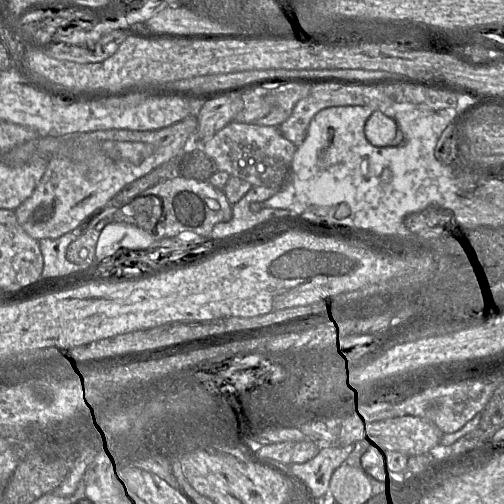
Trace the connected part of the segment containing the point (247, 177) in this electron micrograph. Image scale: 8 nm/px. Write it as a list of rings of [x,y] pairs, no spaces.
[[[235,121],[229,123],[202,143],[202,151],[214,161],[217,169],[227,172],[231,176],[241,178],[253,186],[264,186],[272,189],[280,189],[289,181],[290,165],[296,149],[297,146],[285,138],[278,127]]]

